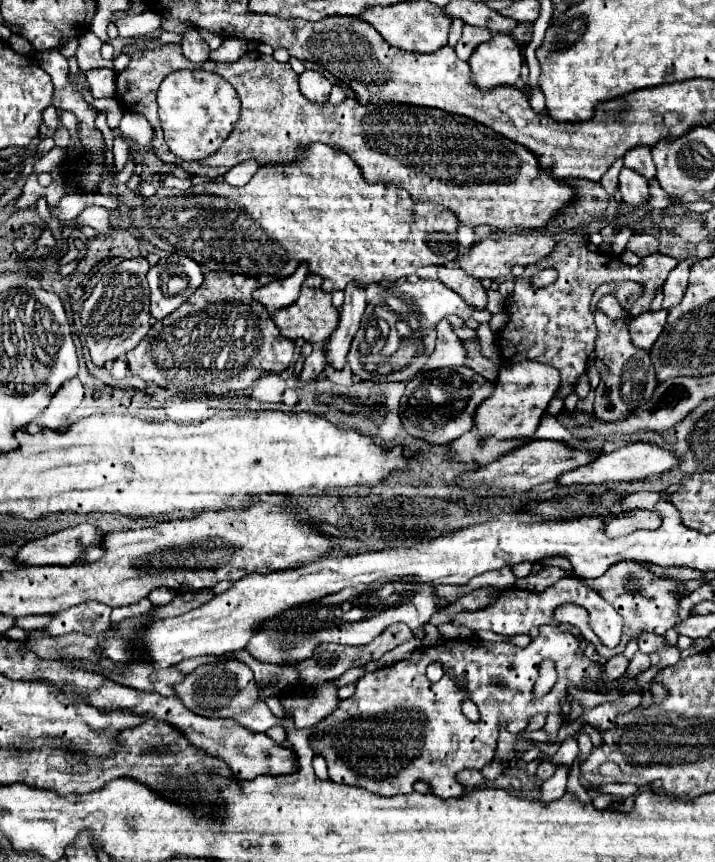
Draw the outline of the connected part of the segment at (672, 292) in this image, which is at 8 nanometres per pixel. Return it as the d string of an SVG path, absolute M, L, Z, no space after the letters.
M680 260L678 268L670 272L662 288L663 304L662 308L672 308L683 298L688 285L688 260Z

